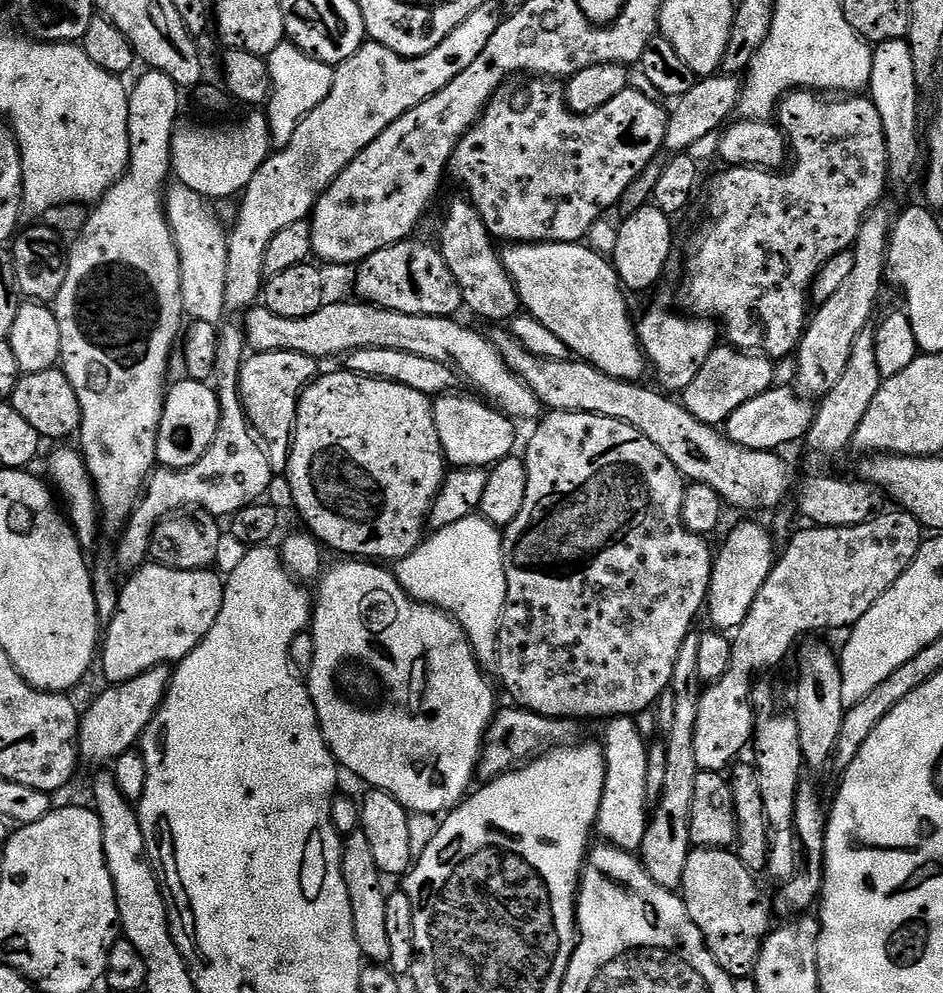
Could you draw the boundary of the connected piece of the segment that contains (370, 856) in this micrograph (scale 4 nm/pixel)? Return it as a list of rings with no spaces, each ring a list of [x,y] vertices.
[[[357,830],[343,837],[340,861],[346,894],[350,894],[350,910],[354,914],[354,938],[358,938],[361,957],[373,964],[387,965],[390,958],[390,941],[386,935],[388,892],[384,888],[382,874],[374,862],[374,849],[364,832]]]

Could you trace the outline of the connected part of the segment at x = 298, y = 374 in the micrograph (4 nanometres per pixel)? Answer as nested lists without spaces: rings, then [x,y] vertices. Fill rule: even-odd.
[[[290,350],[252,352],[240,371],[240,397],[242,406],[252,423],[252,431],[264,443],[266,458],[270,458],[273,474],[288,470],[288,455],[292,449],[292,430],[296,426],[296,411],[304,389],[316,379],[317,361],[306,354]]]

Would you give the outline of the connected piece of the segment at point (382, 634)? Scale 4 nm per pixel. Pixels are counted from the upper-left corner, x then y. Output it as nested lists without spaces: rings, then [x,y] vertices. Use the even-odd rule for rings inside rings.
[[[348,558],[340,563],[344,564],[334,565],[321,578],[316,592],[314,588],[310,621],[310,633],[314,642],[314,664],[310,667],[306,683],[310,698],[314,702],[314,710],[318,714],[324,741],[343,771],[345,768],[346,771],[353,772],[358,779],[365,780],[369,789],[389,792],[403,808],[408,809],[409,813],[447,813],[461,803],[473,787],[476,764],[480,760],[480,748],[484,745],[484,735],[488,733],[492,718],[498,711],[496,692],[492,689],[491,682],[484,677],[487,676],[485,669],[481,668],[480,663],[473,656],[468,635],[464,633],[464,627],[457,622],[455,616],[448,615],[432,604],[423,604],[421,600],[408,596],[406,590],[402,590],[402,586],[396,580],[395,571],[388,569],[387,572],[384,569],[387,567],[379,563],[361,562],[356,558]]]

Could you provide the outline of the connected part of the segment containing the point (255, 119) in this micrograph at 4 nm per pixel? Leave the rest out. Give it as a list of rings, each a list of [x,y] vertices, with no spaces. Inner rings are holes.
[[[265,113],[252,114],[240,122],[210,126],[198,122],[177,123],[171,138],[171,166],[175,179],[212,202],[243,193],[254,174],[272,153],[272,132]]]

